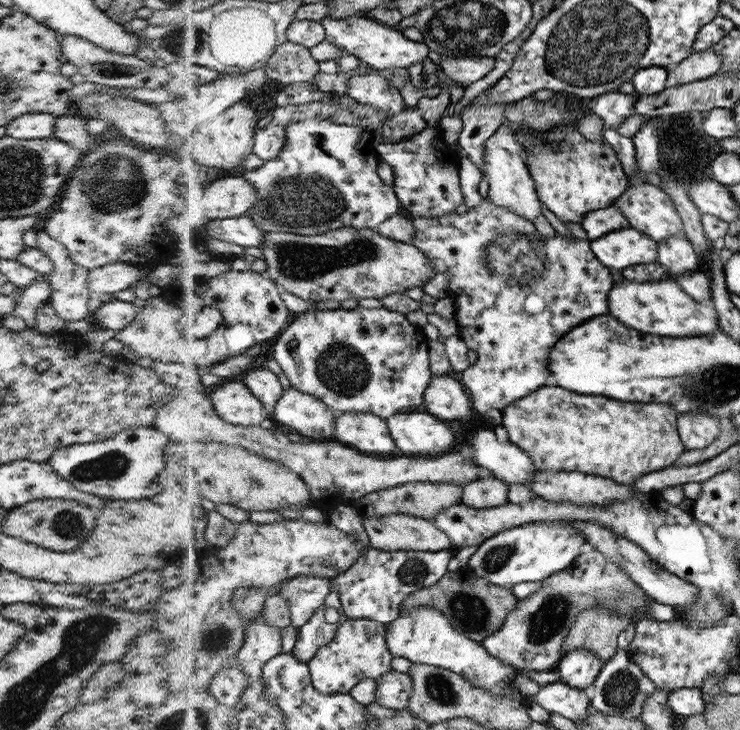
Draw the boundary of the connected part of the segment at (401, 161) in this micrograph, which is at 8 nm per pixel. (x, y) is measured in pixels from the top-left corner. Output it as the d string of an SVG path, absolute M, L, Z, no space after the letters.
M429 126L409 141L386 143L380 140L375 147L379 157L392 166L395 175L394 187L396 187L396 192L402 201L403 211L413 219L444 216L456 210L456 207L463 203L458 170L461 155L446 144L440 126Z

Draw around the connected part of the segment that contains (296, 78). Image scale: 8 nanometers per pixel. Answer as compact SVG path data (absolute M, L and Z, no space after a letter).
M286 42L265 69L269 78L281 85L316 82L321 74L321 62L314 58L311 48Z

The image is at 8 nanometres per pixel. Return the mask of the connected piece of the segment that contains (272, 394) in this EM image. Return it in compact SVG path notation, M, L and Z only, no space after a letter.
M265 365L261 368L253 369L246 376L245 383L257 397L260 397L261 401L264 401L267 412L274 419L278 403L285 393L284 386L280 382L280 376L269 368L268 365Z

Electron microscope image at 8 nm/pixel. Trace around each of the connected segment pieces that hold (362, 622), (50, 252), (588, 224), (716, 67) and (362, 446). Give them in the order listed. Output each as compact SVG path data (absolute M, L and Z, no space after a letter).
M349 618L337 632L336 638L332 642L322 646L318 650L318 654L311 660L310 668L312 678L315 681L316 688L320 689L326 695L332 694L350 694L355 686L358 686L366 678L380 680L387 673L394 671L392 662L395 656L392 649L388 647L388 625L385 622L370 620L369 618L352 619Z
M38 231L37 240L38 248L50 259L54 268L46 274L51 293L49 305L64 322L89 320L92 314L90 310L88 310L88 301L93 296L89 291L89 270L80 264L76 264L72 258L70 258L66 246L59 240L52 238L47 232Z
M615 203L584 215L580 224L587 231L589 240L600 238L612 231L630 227L628 226L627 217L620 212L620 208Z
M711 49L696 51L694 55L682 60L671 68L676 85L691 84L715 76L722 67L721 58Z
M370 412L338 413L336 440L369 455L399 456L402 452L389 428L388 419Z

